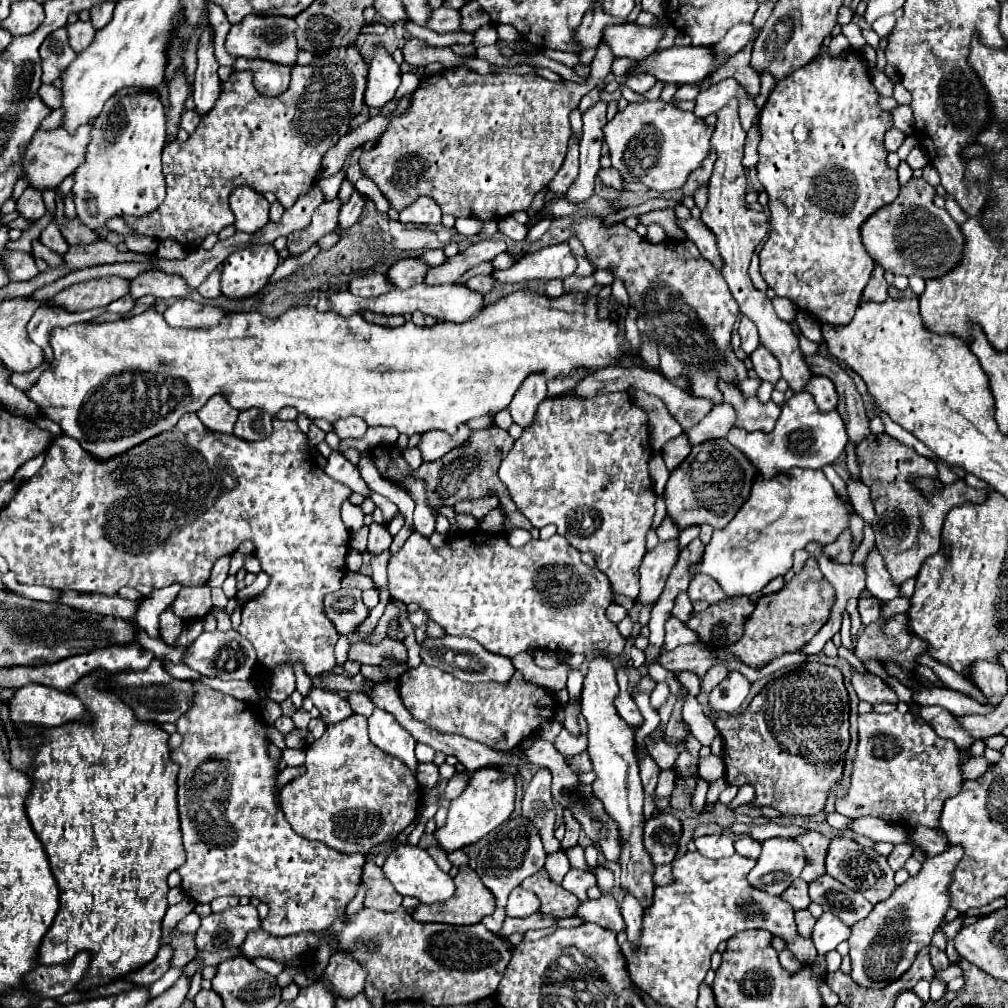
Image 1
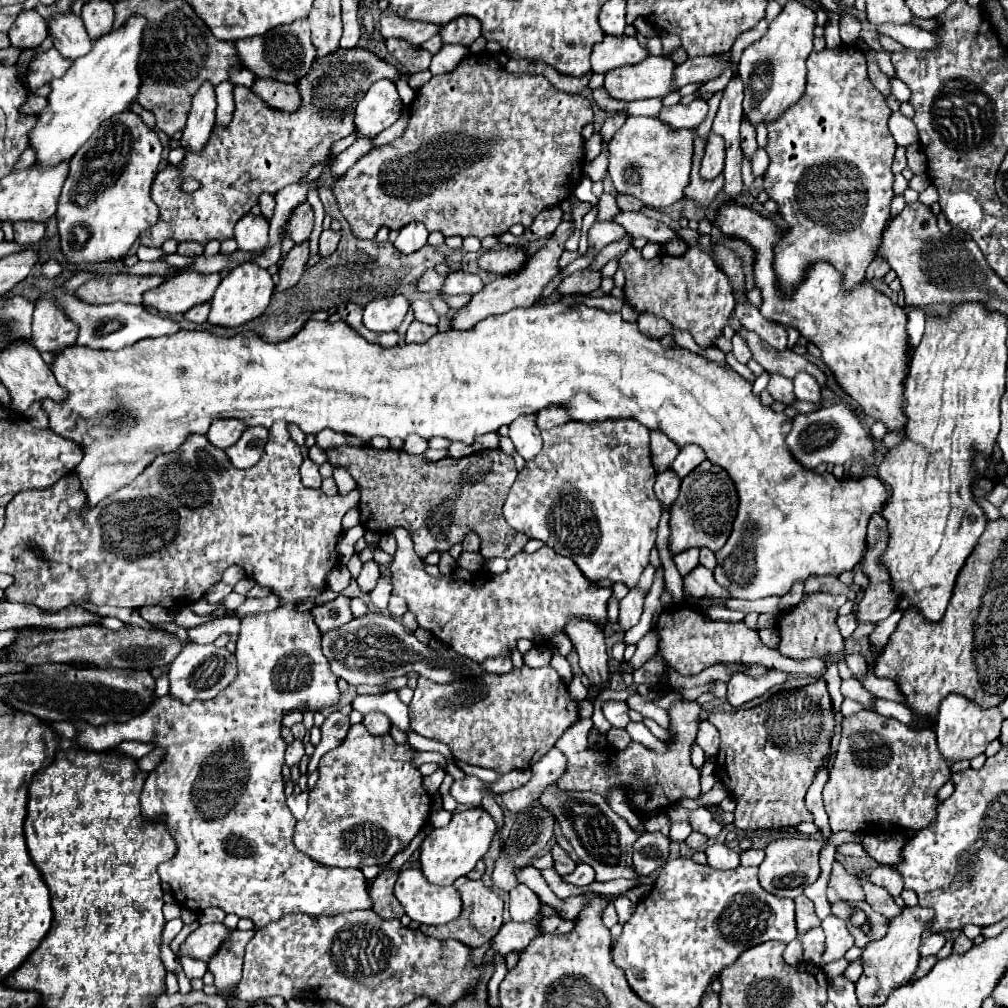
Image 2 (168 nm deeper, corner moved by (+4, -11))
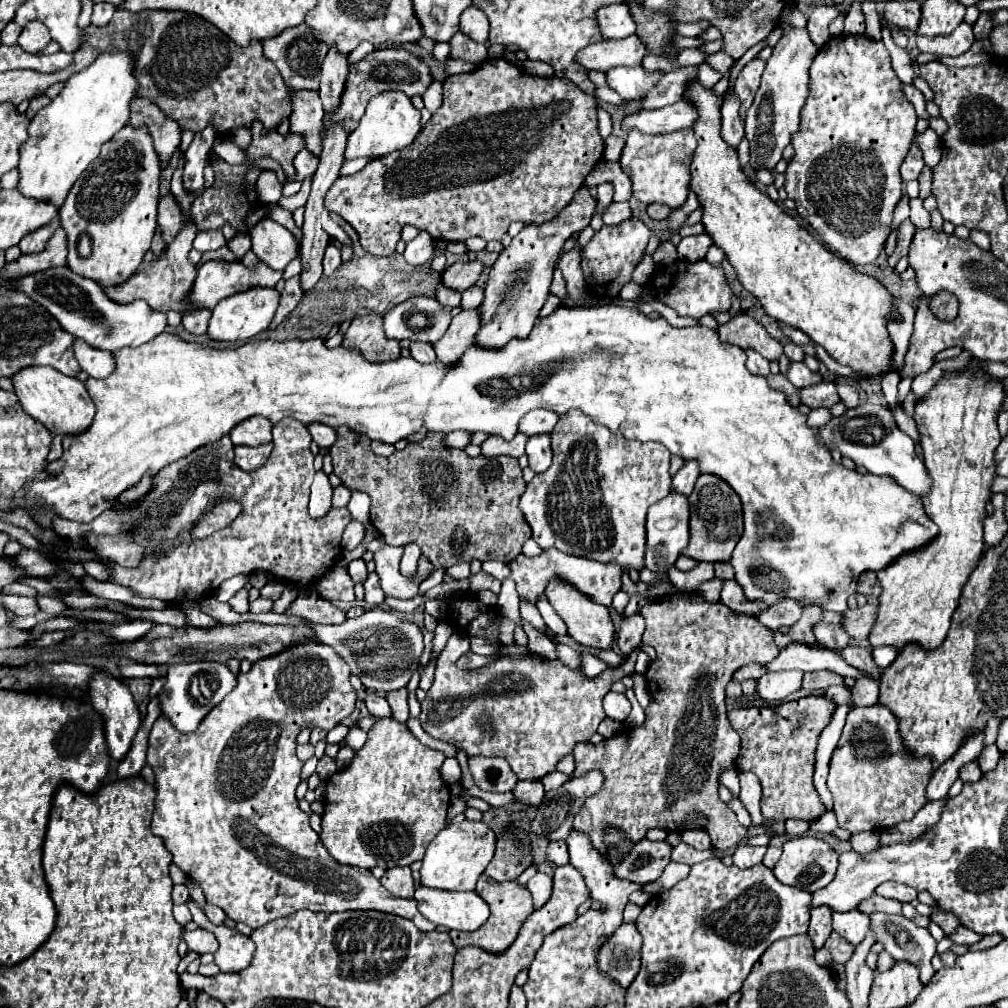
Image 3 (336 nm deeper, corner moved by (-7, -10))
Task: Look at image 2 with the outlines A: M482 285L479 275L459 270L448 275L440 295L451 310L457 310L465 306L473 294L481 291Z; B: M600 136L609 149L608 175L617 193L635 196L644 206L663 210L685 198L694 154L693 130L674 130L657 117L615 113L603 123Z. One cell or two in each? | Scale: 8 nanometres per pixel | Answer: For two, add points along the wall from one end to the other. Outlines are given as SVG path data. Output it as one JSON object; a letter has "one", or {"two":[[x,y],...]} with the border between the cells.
{"A":{"two":[[441,293],[466,293],[470,296]]},"B":{"two":[[626,116],[624,122],[610,139],[607,144],[608,146]]}}

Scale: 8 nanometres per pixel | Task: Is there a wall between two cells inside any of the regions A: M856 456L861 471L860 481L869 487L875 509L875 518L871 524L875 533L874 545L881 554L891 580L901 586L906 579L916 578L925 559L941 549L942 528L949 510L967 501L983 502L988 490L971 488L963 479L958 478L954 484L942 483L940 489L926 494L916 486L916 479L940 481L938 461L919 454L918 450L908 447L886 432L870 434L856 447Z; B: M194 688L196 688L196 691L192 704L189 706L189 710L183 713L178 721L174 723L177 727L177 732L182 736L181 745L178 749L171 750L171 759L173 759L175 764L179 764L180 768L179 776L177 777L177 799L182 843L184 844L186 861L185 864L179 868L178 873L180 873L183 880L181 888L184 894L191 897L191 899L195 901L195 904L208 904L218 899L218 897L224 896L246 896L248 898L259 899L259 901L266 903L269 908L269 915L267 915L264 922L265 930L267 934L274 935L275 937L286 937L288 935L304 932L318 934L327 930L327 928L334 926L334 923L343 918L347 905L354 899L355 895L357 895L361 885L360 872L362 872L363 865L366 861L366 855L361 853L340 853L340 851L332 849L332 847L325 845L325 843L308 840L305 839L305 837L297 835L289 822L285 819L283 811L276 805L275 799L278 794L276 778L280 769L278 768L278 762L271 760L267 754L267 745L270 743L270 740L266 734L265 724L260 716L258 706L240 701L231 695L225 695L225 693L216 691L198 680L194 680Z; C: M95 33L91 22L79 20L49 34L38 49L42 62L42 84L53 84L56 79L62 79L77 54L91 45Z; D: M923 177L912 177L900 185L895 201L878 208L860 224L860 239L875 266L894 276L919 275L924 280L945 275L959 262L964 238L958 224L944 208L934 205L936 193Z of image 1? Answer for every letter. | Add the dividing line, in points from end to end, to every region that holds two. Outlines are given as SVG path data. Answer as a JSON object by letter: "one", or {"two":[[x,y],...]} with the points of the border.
{"A":"one","B":"one","C":{"two":[[66,26],[68,42],[76,54]]},"D":"one"}

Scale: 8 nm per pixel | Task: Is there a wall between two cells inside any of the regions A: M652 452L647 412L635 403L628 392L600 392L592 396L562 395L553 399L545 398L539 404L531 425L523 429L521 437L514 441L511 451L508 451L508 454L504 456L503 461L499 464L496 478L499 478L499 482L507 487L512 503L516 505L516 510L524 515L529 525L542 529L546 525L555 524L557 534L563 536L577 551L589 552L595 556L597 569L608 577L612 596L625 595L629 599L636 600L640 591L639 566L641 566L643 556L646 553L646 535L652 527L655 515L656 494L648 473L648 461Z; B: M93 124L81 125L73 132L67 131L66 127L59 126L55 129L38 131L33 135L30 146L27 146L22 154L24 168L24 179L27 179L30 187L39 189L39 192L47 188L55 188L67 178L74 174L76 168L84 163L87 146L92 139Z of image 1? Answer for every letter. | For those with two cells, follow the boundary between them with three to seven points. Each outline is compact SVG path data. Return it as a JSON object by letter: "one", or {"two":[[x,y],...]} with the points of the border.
{"A":"one","B":"one"}

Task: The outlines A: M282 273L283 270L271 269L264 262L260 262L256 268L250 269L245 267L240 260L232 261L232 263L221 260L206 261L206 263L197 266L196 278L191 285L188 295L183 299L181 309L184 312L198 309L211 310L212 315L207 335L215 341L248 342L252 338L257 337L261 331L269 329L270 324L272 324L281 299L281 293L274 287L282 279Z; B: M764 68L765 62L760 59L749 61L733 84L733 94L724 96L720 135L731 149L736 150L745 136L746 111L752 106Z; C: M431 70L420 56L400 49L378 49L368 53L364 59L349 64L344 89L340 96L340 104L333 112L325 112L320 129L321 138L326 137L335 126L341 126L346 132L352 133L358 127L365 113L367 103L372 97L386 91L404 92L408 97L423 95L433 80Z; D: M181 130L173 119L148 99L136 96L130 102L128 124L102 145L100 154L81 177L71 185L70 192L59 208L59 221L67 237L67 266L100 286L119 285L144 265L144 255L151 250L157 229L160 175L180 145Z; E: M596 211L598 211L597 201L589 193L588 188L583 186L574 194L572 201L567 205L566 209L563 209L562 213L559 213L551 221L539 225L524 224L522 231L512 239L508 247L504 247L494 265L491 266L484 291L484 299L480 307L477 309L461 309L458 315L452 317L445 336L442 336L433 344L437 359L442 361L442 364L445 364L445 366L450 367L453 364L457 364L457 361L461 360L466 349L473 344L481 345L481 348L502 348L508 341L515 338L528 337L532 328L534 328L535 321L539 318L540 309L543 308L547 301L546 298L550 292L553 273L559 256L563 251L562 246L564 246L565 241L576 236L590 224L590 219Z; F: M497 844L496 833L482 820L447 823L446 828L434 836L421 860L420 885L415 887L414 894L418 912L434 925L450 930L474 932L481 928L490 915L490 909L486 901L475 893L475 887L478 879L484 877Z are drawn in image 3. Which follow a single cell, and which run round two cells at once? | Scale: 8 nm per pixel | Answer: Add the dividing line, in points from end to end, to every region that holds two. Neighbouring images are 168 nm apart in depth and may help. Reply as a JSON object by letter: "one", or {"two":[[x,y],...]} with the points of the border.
{"A":{"two":[[273,288],[258,284],[222,298],[210,309]]},"B":{"two":[[733,94],[739,102],[738,115],[744,122]]},"C":"one","D":{"two":[[128,124],[134,127],[144,125],[147,128],[152,137],[153,147],[163,167]]},"E":{"two":[[479,308],[481,325],[474,337],[475,343]]},"F":{"two":[[420,884],[445,890],[474,891]]}}

